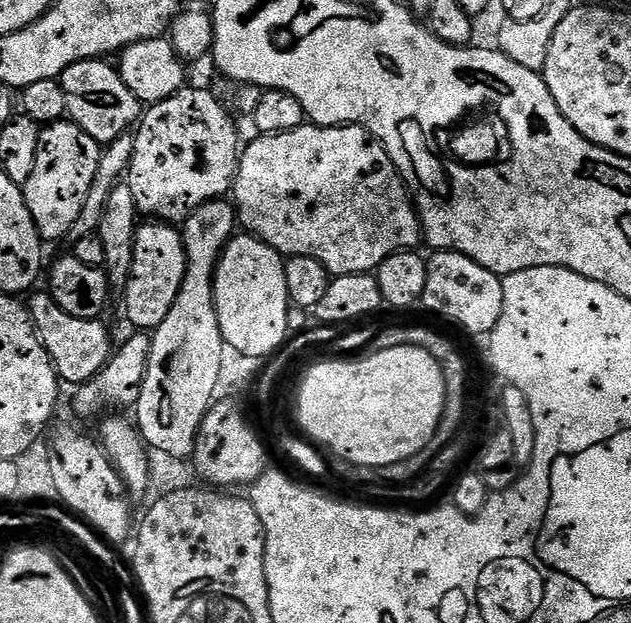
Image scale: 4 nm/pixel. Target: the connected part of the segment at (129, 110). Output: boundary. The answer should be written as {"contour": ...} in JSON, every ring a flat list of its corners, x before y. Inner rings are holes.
{"contour":[[107,60,73,64,61,76,70,121,78,124,93,140,106,144,128,133,141,117,141,103,121,80,118,69]]}

